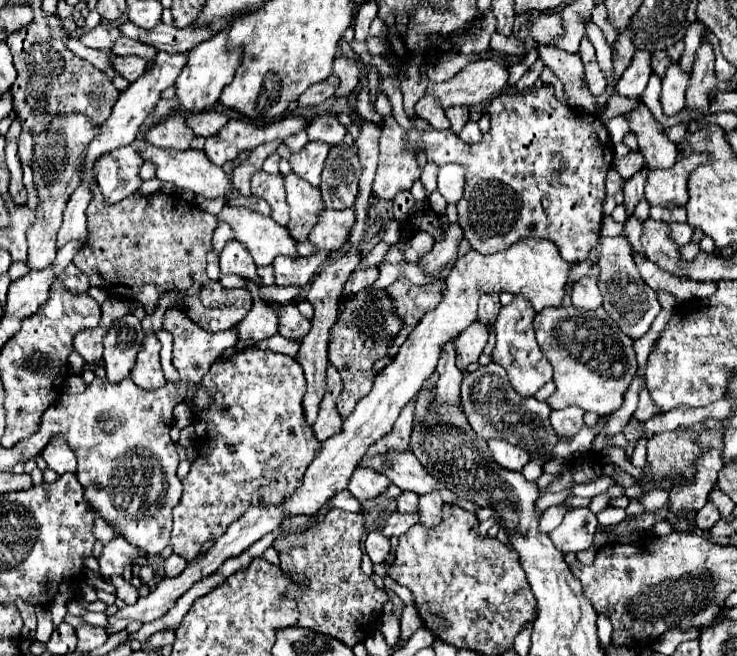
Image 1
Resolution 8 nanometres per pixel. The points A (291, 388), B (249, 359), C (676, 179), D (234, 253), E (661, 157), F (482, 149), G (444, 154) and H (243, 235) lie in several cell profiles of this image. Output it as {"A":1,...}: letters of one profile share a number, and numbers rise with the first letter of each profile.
{"A":1,"B":1,"C":2,"D":3,"E":4,"F":5,"G":5,"H":6}

